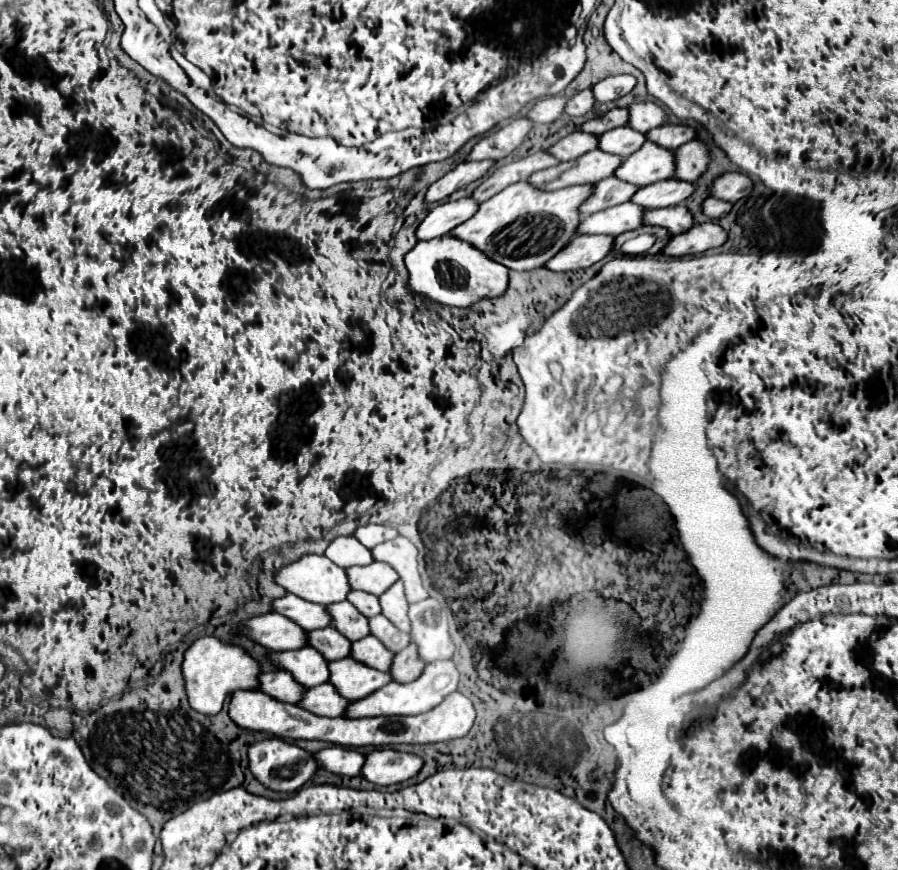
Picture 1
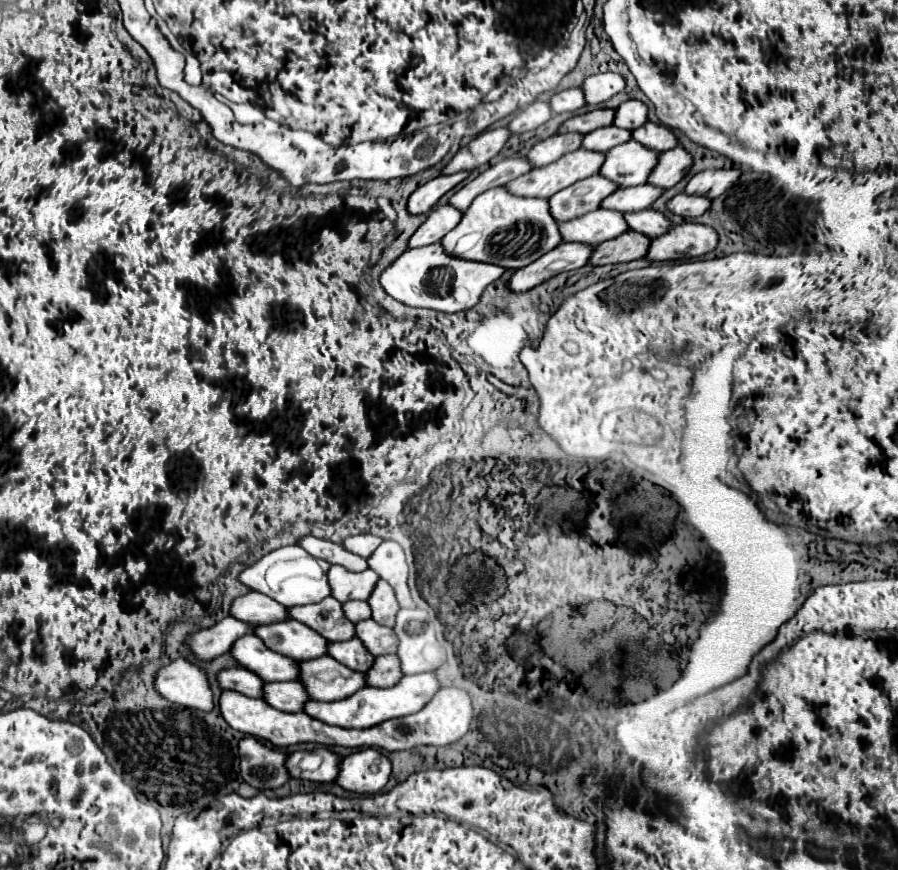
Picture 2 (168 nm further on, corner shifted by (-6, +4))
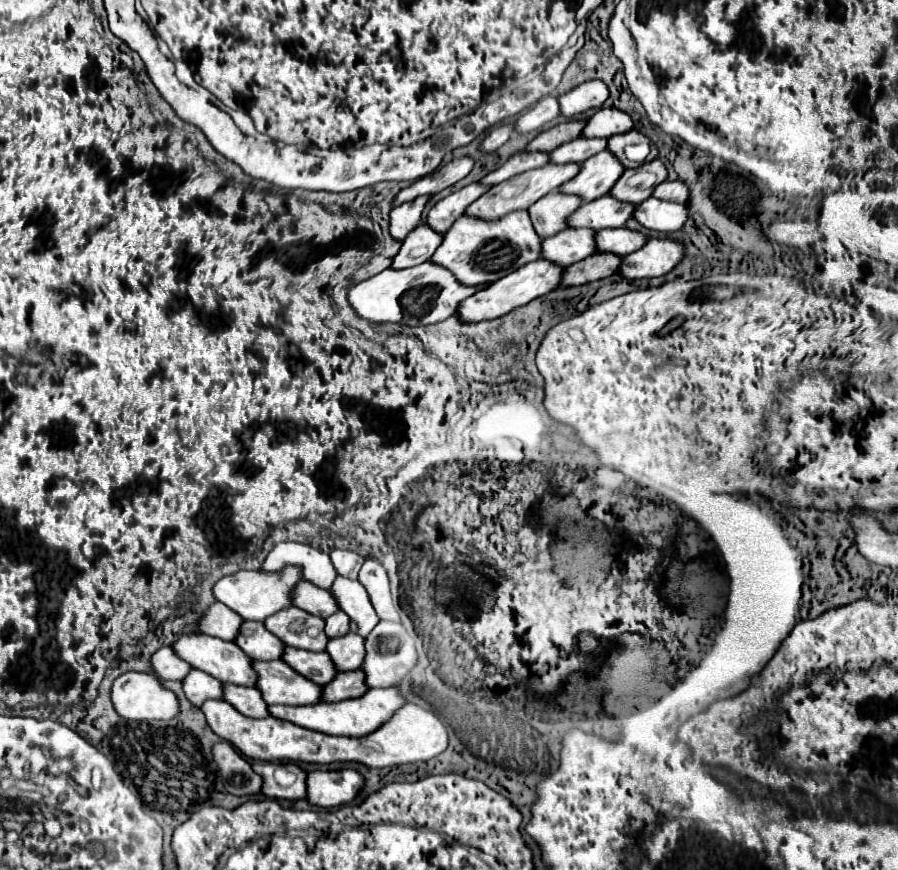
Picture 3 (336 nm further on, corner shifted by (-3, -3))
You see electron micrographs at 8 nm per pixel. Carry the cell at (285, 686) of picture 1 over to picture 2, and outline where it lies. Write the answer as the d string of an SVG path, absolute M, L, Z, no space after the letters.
M230 668L222 670L218 674L218 682L222 690L236 690L252 698L262 698L262 688L264 682L260 676L254 676L254 672L244 670L244 668Z

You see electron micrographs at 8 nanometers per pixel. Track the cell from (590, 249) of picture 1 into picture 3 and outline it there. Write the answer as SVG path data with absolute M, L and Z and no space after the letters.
M537 259L537 261L531 261L515 271L511 271L509 275L505 275L503 279L491 283L489 287L477 291L475 295L467 297L461 305L459 305L459 311L457 311L457 317L461 323L479 323L479 321L489 321L489 319L499 319L507 313L511 313L513 309L529 303L531 299L535 297L541 297L541 295L547 295L549 291L553 291L557 285L559 285L559 279L561 279L561 273L563 269L553 265L553 263L547 263L545 259Z

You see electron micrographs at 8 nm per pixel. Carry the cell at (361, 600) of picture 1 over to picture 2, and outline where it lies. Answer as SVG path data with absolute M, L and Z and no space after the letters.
M350 600L344 604L344 614L352 622L360 622L370 618L370 604L366 600Z

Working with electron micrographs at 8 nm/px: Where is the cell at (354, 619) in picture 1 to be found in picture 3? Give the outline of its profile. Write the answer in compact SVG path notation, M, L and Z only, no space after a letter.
M287 607L263 623L267 631L275 633L285 645L307 649L307 651L325 651L327 635L323 631L323 619L309 615L297 607Z

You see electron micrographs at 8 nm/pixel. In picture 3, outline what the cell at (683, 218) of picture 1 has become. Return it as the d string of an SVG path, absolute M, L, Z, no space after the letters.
M625 227L601 229L595 233L595 251L597 253L613 253L613 255L623 257L627 253L641 249L645 245L645 241L647 241L645 235L625 229Z

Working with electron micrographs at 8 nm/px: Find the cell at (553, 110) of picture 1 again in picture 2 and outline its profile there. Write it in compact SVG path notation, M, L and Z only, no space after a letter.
M532 102L508 124L508 128L514 134L520 134L520 132L526 132L526 130L536 130L540 124L548 122L550 118L552 118L552 112L550 112L548 102Z

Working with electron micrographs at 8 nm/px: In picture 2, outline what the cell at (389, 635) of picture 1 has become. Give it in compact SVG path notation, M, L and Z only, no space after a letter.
M362 620L356 624L356 636L366 644L366 648L374 654L394 654L398 650L398 640L394 636L392 628L386 628L382 624L374 624L374 620Z

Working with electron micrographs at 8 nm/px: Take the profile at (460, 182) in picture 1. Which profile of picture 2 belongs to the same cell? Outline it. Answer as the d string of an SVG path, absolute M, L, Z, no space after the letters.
M456 172L456 174L450 174L450 176L438 176L430 182L426 182L424 186L420 186L408 200L408 212L410 214L424 214L424 212L430 212L436 202L446 194L450 192L452 188L456 188L462 180L468 178L470 172Z

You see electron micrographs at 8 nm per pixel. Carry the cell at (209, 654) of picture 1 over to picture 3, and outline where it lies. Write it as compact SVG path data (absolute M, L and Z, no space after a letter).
M123 673L113 681L111 703L127 721L171 719L179 713L177 697L147 673Z

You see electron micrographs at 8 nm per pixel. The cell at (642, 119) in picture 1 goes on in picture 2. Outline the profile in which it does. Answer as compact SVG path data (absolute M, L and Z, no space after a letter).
M628 100L622 106L618 106L618 110L616 110L614 126L618 126L618 128L634 130L646 122L648 122L648 106L640 100Z

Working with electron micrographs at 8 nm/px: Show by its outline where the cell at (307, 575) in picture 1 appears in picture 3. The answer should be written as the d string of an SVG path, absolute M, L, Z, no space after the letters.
M285 567L281 573L263 573L263 571L239 571L219 579L213 587L215 601L231 607L245 621L265 621L269 615L291 605L291 589L301 581L297 567Z

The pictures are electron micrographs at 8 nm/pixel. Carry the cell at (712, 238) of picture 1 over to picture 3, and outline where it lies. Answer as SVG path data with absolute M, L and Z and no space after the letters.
M649 239L639 251L629 253L621 259L619 275L625 279L661 277L671 271L683 257L683 247L677 241Z

